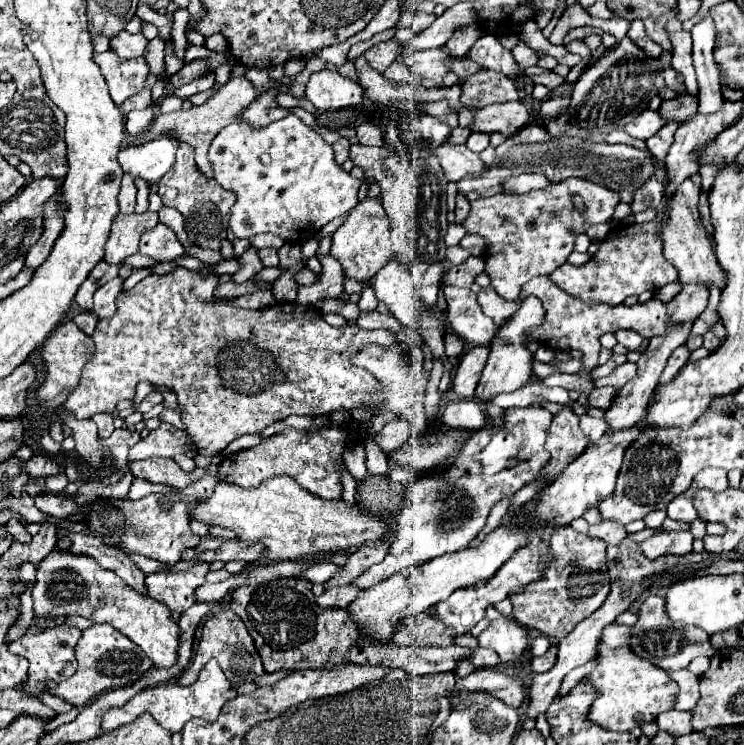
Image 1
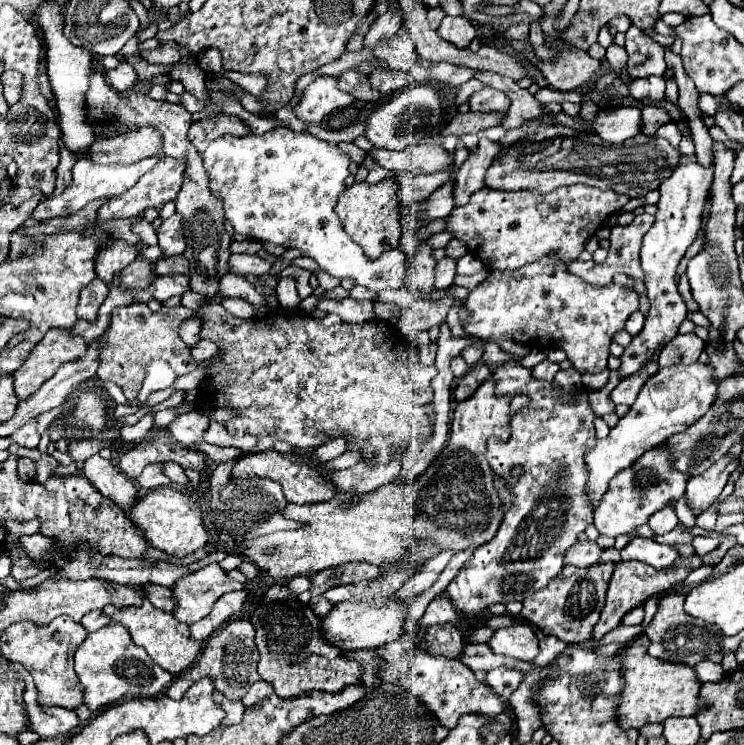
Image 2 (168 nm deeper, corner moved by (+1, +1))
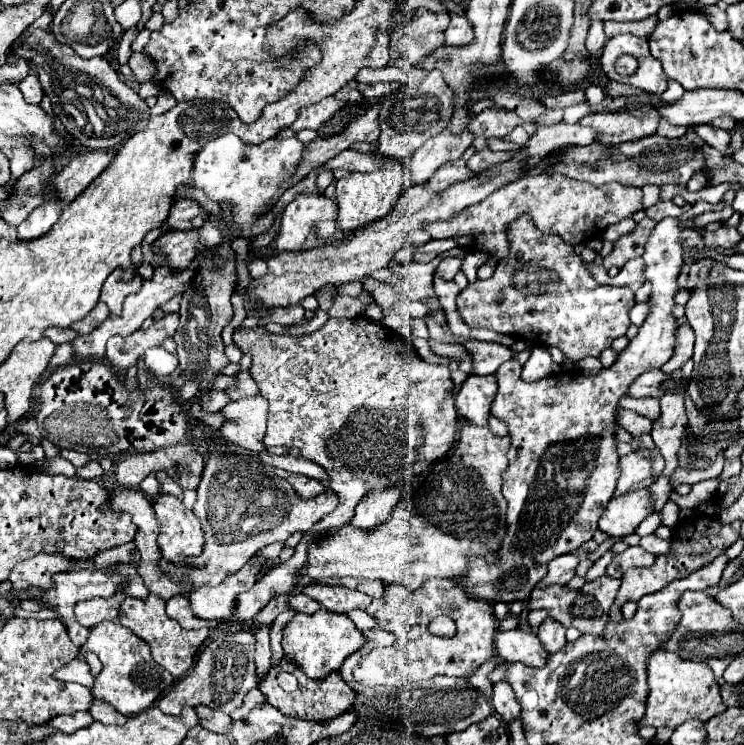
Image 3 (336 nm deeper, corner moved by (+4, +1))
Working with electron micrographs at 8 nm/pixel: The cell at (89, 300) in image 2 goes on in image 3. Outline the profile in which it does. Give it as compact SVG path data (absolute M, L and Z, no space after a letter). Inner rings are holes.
M99 302L81 322L71 324L71 328L73 328L75 332L79 332L79 334L89 334L89 332L95 330L99 324L103 324L103 322L107 320L107 316L109 316L107 306L103 306L103 302Z

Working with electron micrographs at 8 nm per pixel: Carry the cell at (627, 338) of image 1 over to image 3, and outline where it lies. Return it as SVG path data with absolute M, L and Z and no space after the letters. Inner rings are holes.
M641 302L641 304L635 304L635 308L631 310L631 322L635 326L641 326L645 322L645 318L649 316L651 312L651 302Z

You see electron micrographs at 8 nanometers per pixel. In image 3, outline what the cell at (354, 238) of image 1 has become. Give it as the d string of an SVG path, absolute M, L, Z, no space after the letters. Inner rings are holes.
M383 158L379 170L375 170L375 172L351 172L349 176L337 180L335 194L337 194L337 202L339 202L339 216L337 216L339 228L353 230L353 228L369 224L377 218L385 218L403 192L405 172L407 172L407 166L403 164L403 160L395 162L395 158Z

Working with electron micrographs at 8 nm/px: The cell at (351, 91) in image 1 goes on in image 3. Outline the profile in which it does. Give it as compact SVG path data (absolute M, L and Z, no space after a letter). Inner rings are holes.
M333 96L323 98L321 102L311 104L309 108L299 110L297 120L291 124L291 130L295 130L295 132L299 132L299 130L303 130L303 128L319 130L319 126L321 126L323 122L327 122L343 104L345 104L343 100L337 100L337 98L333 98Z

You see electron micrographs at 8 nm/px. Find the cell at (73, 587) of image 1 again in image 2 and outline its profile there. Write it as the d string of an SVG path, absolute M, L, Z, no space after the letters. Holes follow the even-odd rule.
M146 598L143 599L142 606L126 606L126 608L118 608L114 614L112 614L112 606L106 606L104 608L104 614L108 618L112 618L114 622L122 622L134 644L142 646L148 656L160 666L164 668L166 672L178 676L182 674L184 670L190 668L190 664L194 662L194 658L198 656L200 652L200 644L198 642L190 642L190 630L186 624L178 622L170 612L162 612L162 610L156 610L150 601Z

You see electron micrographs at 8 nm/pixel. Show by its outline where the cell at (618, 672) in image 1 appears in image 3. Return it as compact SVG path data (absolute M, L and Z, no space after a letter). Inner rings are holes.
M657 650L651 654L649 668L647 668L647 682L649 682L649 698L647 698L647 712L641 718L639 726L681 726L685 720L701 720L707 722L709 718L727 710L725 702L721 700L719 684L705 662L691 662L683 660L677 654L667 654L667 650Z

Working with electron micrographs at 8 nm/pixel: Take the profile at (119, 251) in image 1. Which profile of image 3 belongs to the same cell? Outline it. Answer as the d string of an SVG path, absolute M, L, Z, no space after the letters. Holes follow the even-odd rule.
M135 274L133 276L133 280L129 280L129 282L119 282L117 278L107 278L107 282L103 284L103 290L101 290L101 302L105 302L107 304L107 308L109 308L109 312L111 314L115 314L115 316L119 316L121 314L121 304L123 304L123 300L129 296L129 294L133 294L133 292L137 292L139 290L139 282L135 282L139 276Z

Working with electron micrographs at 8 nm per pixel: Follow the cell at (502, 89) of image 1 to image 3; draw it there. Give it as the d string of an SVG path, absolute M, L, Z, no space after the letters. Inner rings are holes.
M483 110L471 120L469 132L473 136L483 136L483 138L503 138L507 136L515 126L522 126L529 135L534 134L536 126L531 121L519 118L515 112L507 110Z

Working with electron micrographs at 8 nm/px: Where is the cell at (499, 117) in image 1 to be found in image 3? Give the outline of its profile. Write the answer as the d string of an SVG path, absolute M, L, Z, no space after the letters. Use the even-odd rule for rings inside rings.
M445 130L443 134L431 138L431 142L425 142L411 158L409 178L405 186L411 188L427 184L443 164L459 160L469 146L471 146L471 134L467 130L459 136L451 136Z

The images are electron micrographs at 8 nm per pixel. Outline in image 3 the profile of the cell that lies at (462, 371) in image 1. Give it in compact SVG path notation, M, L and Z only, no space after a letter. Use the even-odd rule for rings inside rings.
M469 376L455 398L455 408L467 422L475 426L487 426L495 394L495 376Z

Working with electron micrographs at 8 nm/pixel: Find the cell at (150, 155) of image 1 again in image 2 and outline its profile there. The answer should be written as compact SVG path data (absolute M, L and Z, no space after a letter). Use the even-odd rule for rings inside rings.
M150 156L150 158L144 158L144 160L138 160L134 164L124 164L124 162L118 162L118 164L110 164L110 166L100 166L100 164L94 164L94 162L82 162L78 160L76 166L74 166L74 178L70 182L70 186L56 198L48 198L48 200L42 200L36 210L34 210L34 218L36 220L48 220L48 218L56 218L56 216L70 216L74 214L76 210L80 210L82 206L98 200L98 198L104 198L104 196L114 196L114 194L122 194L122 190L128 190L132 188L140 176L144 176L146 172L150 172L156 164L160 162L158 156Z

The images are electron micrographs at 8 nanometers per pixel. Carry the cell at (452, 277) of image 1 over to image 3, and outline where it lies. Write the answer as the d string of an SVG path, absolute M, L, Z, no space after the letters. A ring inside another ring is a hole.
M352 282L347 284L341 284L335 288L335 292L338 295L348 295L351 297L357 297L363 292L362 284L360 282Z

